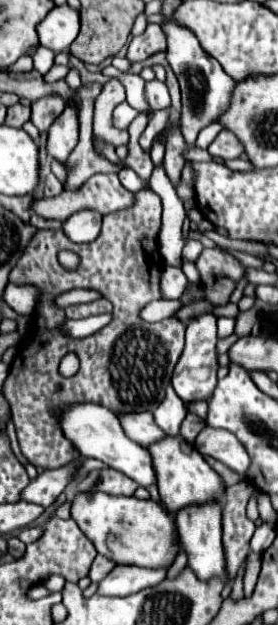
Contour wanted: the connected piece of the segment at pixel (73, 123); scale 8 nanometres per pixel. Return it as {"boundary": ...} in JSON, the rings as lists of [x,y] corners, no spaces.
{"boundary":[[[66,108],[58,120],[50,126],[46,140],[46,154],[60,164],[66,164],[70,152],[78,142],[78,112],[74,108]]]}

